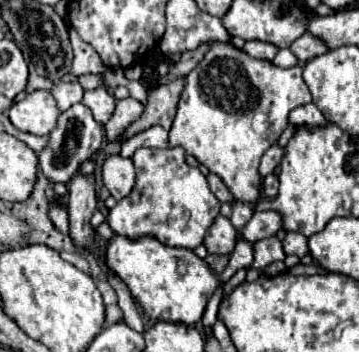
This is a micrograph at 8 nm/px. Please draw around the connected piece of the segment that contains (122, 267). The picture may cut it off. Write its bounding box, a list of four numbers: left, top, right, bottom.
[106,235,222,327]

